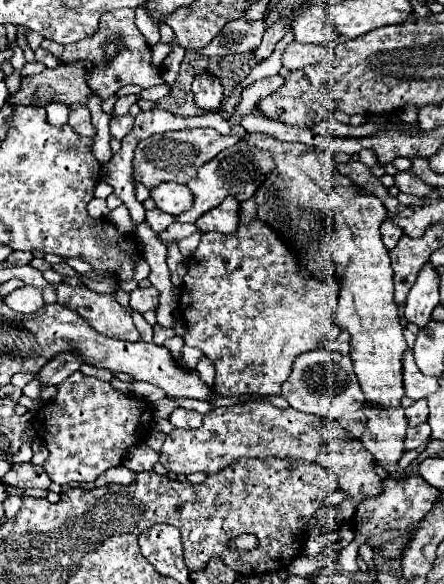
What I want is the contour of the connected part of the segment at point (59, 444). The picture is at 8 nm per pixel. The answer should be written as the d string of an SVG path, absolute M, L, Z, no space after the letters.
M81 371L65 379L57 397L43 405L33 419L35 433L49 449L43 469L57 485L95 483L107 469L121 465L129 447L143 443L151 425L153 409L149 401L121 393L111 383L87 377Z

